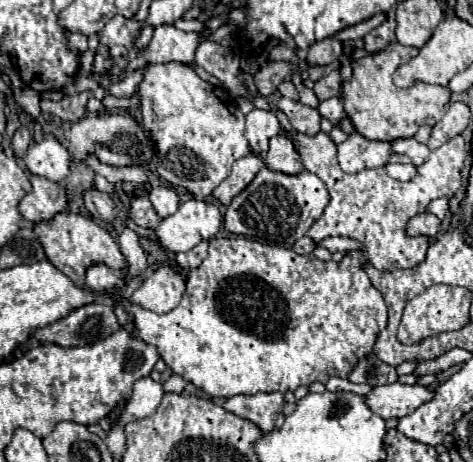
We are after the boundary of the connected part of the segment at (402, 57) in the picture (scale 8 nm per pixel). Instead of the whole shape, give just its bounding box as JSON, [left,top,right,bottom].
[340,43,450,141]

